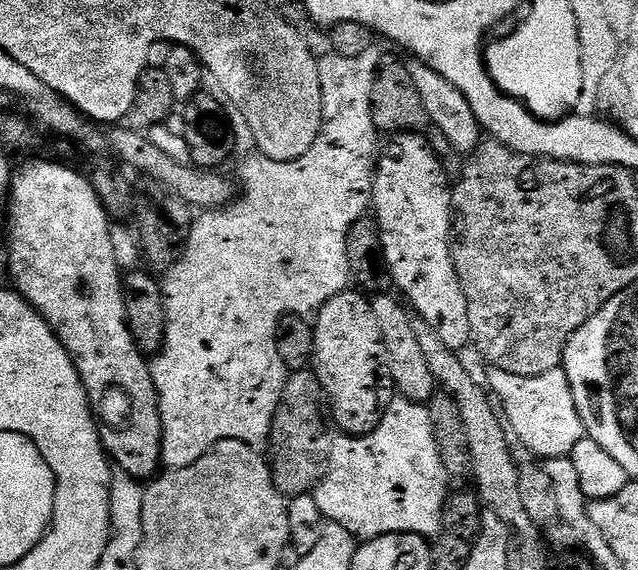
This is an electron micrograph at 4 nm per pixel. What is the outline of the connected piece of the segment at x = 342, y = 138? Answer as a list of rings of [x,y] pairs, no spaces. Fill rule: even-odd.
[[[374,46],[370,50],[366,50],[366,54],[358,54],[354,58],[346,58],[335,54],[328,54],[328,57],[319,61],[320,69],[318,70],[318,82],[322,82],[322,130],[318,134],[318,138],[314,138],[314,146],[310,146],[310,150],[306,150],[306,154],[302,154],[302,158],[294,158],[290,162],[274,162],[270,158],[259,154],[251,154],[240,164],[240,186],[238,182],[238,195],[224,207],[210,208],[201,211],[199,215],[192,221],[192,229],[188,235],[187,242],[184,243],[184,249],[180,252],[180,256],[172,263],[171,268],[162,276],[162,287],[165,306],[165,336],[160,351],[151,357],[150,367],[152,370],[152,381],[154,382],[154,390],[158,398],[158,406],[160,407],[160,417],[162,418],[162,450],[160,458],[165,469],[171,470],[174,468],[185,468],[194,462],[198,462],[198,458],[202,458],[202,454],[209,452],[214,445],[223,440],[237,440],[238,442],[246,442],[251,448],[259,449],[261,446],[267,445],[268,436],[271,434],[272,423],[274,422],[275,412],[279,408],[279,400],[282,398],[283,388],[287,384],[289,378],[288,367],[278,358],[278,346],[276,345],[276,328],[280,324],[280,320],[284,316],[303,316],[305,318],[315,317],[316,313],[327,300],[334,298],[339,292],[345,291],[349,287],[350,277],[348,274],[348,263],[346,262],[346,234],[350,230],[350,226],[354,226],[354,222],[365,219],[366,213],[369,211],[372,202],[372,182],[374,179],[374,161],[378,156],[378,133],[374,126],[374,118],[372,117],[372,107],[370,106],[370,90],[374,86],[374,74],[376,67],[380,65],[382,52],[379,47]]]

